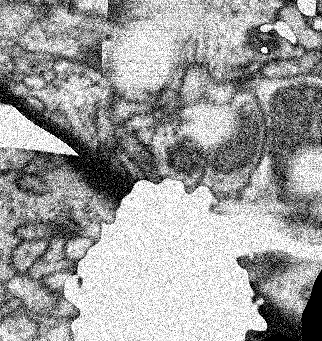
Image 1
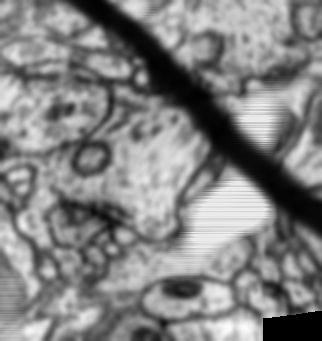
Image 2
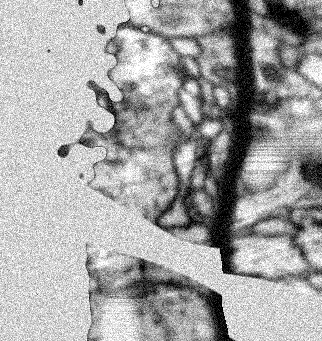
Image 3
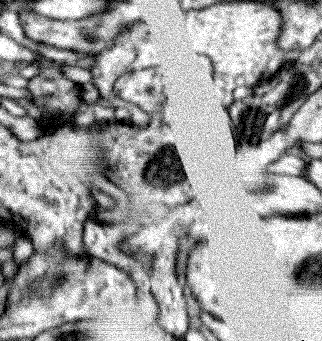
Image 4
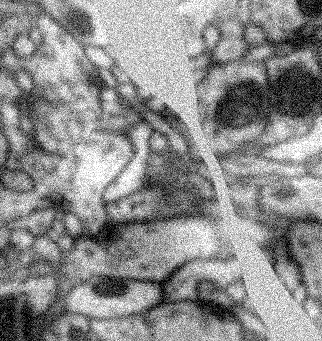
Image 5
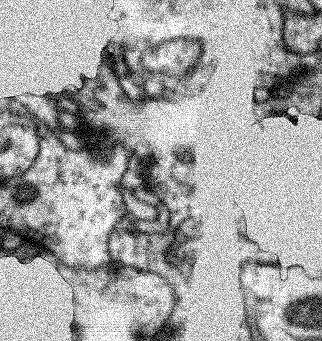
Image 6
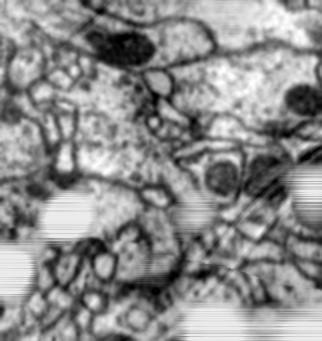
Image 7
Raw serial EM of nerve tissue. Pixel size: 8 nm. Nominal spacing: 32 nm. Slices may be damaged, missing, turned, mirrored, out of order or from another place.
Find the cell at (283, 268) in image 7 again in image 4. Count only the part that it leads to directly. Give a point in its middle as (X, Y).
(265, 193)

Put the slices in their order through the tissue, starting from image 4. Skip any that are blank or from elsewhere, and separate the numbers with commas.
4, 6, 2, 3, 5, 1, 7

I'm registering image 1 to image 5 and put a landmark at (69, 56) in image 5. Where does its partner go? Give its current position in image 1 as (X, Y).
(88, 87)

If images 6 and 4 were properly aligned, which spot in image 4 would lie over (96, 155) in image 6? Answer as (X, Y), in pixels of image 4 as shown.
(50, 140)

